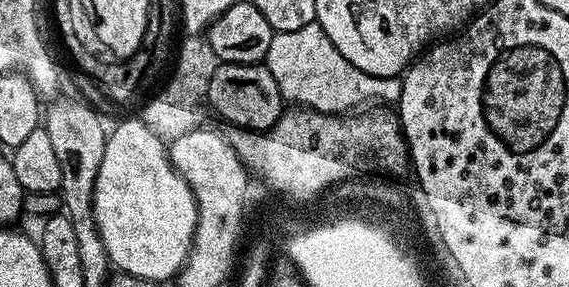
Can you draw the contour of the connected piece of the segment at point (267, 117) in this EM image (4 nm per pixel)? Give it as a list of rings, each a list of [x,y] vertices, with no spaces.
[[[220,63],[209,82],[206,103],[210,111],[216,112],[228,125],[246,128],[252,132],[266,132],[279,121],[285,111],[285,101],[273,74],[262,63],[225,64]]]

